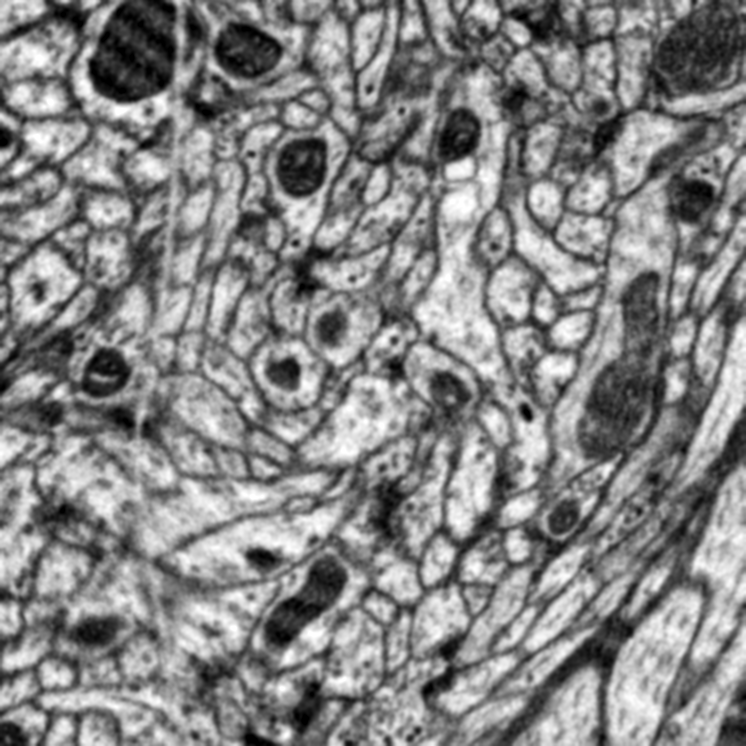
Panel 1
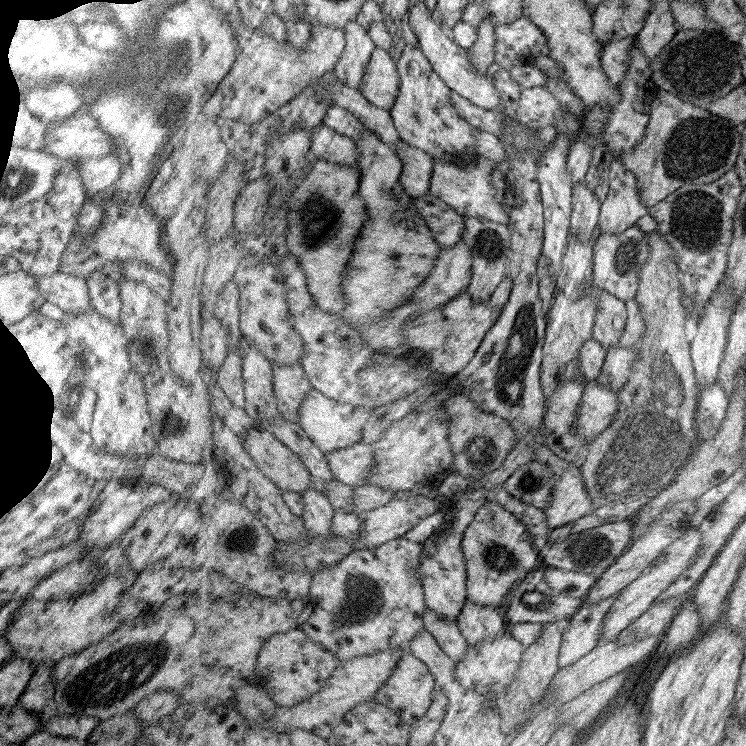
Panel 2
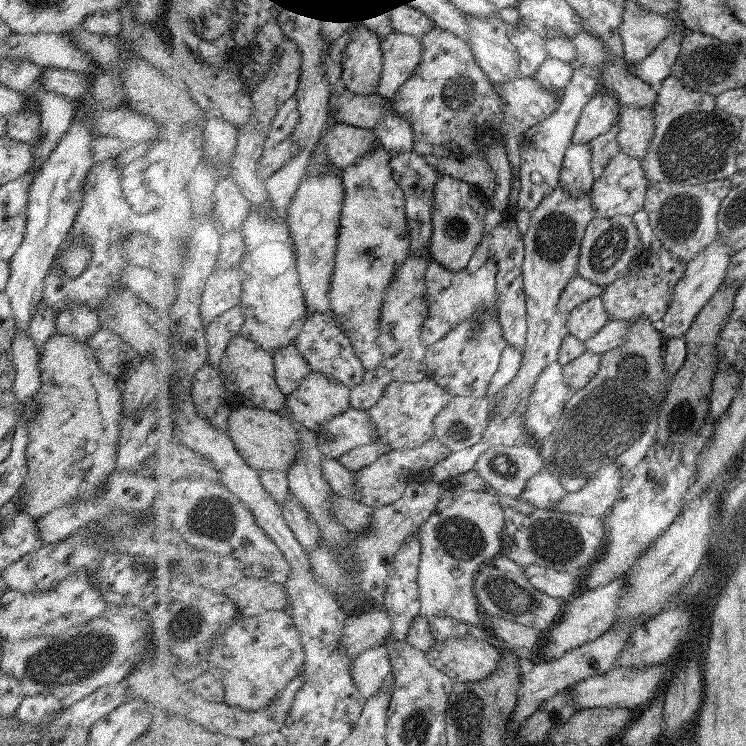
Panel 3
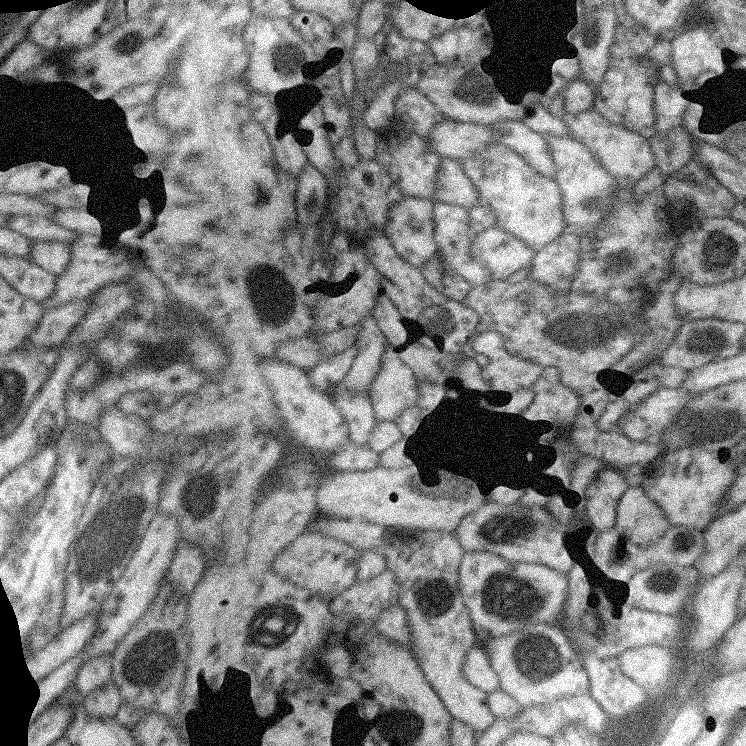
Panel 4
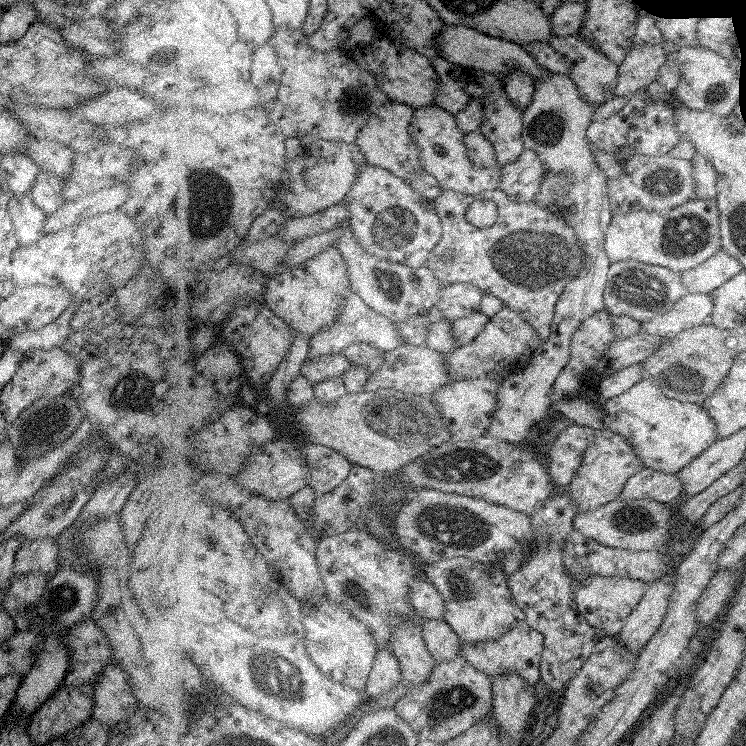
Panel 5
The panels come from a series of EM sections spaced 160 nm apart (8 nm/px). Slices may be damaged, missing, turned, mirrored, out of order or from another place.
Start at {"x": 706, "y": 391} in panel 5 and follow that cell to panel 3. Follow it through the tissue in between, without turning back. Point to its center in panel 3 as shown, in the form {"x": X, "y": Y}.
{"x": 599, "y": 422}

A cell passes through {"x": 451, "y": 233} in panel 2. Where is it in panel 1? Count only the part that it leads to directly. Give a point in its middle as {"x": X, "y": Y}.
{"x": 378, "y": 189}

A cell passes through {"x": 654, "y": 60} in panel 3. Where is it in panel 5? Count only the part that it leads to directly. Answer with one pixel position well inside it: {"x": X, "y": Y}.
{"x": 641, "y": 69}

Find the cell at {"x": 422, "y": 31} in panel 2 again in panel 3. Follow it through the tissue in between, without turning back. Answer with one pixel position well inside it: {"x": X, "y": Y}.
{"x": 498, "y": 57}

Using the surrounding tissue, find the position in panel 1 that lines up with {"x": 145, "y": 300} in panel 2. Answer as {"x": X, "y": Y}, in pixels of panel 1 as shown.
{"x": 122, "y": 261}

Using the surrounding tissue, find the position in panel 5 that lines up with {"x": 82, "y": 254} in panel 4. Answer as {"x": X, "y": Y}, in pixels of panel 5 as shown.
{"x": 61, "y": 168}

